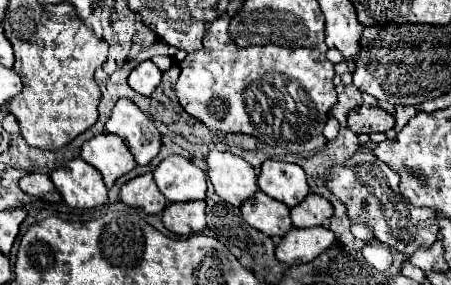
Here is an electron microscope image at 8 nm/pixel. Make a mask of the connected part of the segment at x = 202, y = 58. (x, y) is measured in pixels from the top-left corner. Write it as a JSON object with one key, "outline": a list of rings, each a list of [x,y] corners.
{"outline":[[[223,17],[223,19],[215,19],[213,23],[209,23],[207,35],[205,35],[205,39],[203,39],[203,49],[187,55],[185,61],[179,63],[181,75],[179,75],[179,81],[177,81],[177,85],[175,85],[175,93],[177,93],[183,109],[185,109],[189,115],[193,115],[195,119],[199,119],[201,123],[205,123],[205,125],[207,125],[209,129],[213,129],[213,131],[247,133],[247,135],[257,137],[257,139],[263,141],[263,143],[269,143],[271,147],[275,145],[277,135],[281,135],[281,139],[291,139],[291,151],[293,151],[293,153],[297,153],[299,157],[301,157],[301,155],[303,155],[303,157],[311,157],[319,147],[323,147],[323,145],[327,143],[327,139],[323,137],[323,119],[329,117],[329,109],[331,109],[331,107],[335,105],[335,101],[337,101],[337,93],[335,93],[335,85],[333,85],[333,75],[335,75],[333,63],[327,61],[327,57],[325,57],[323,53],[319,53],[317,49],[307,49],[307,47],[305,47],[305,49],[283,49],[283,47],[277,47],[277,45],[251,45],[251,47],[241,49],[241,47],[237,47],[237,45],[231,41],[231,37],[229,37],[229,33],[227,33],[229,21],[231,21],[231,17]]]}

